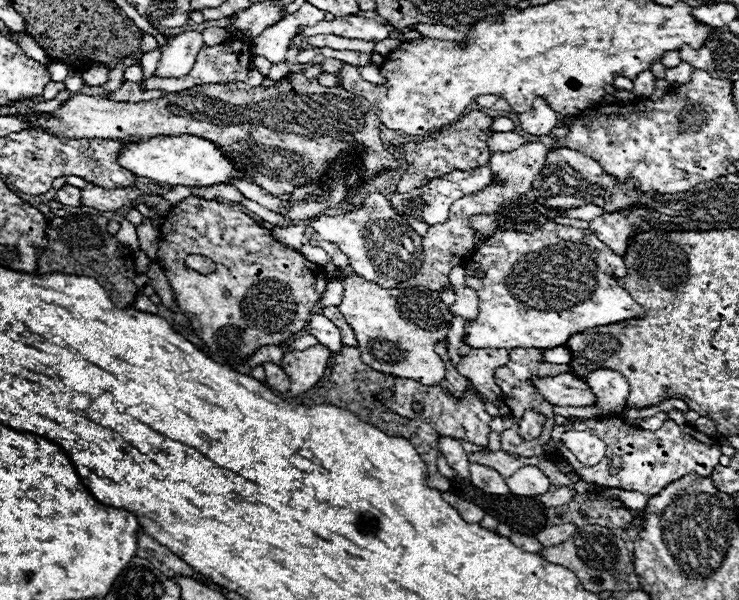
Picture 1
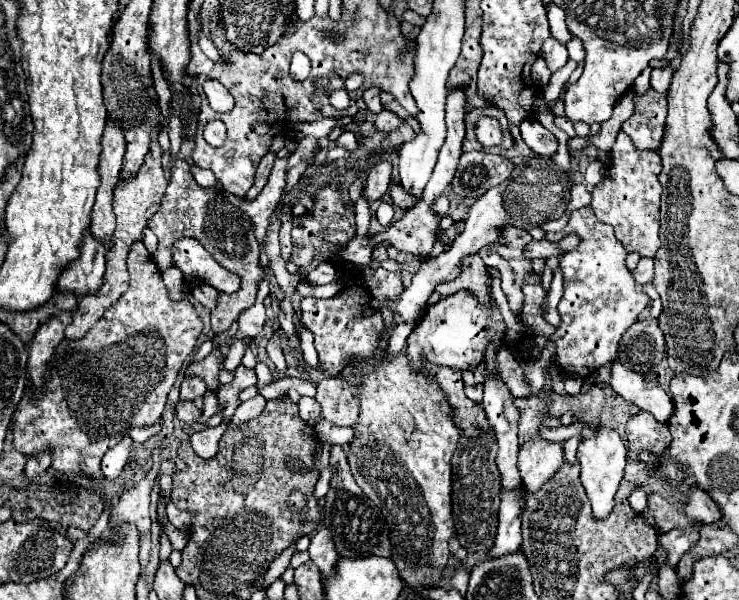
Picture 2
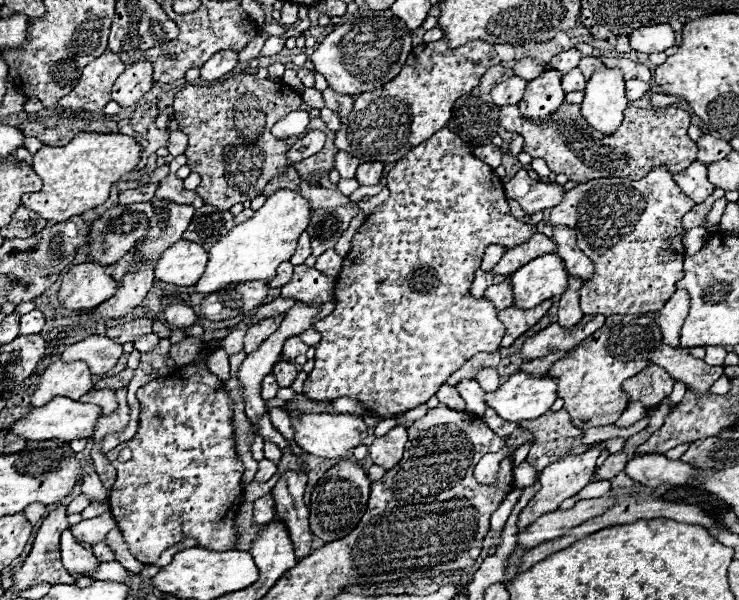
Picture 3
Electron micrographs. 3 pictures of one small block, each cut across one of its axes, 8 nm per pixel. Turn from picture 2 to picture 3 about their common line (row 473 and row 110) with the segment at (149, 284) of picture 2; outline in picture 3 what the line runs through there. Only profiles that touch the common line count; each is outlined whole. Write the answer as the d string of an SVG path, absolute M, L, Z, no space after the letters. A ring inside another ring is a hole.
M106 50L82 70L78 86L58 102L58 108L68 112L102 112L102 108L112 100L110 90L116 78L124 70L124 62L112 50Z

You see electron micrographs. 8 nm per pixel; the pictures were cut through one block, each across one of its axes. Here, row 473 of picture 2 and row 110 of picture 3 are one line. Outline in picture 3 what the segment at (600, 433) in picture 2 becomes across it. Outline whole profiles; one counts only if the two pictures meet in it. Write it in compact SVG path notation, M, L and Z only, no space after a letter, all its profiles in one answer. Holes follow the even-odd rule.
M600 68L592 74L584 90L582 116L602 134L612 134L622 122L622 112L628 106L624 96L624 78L616 68Z

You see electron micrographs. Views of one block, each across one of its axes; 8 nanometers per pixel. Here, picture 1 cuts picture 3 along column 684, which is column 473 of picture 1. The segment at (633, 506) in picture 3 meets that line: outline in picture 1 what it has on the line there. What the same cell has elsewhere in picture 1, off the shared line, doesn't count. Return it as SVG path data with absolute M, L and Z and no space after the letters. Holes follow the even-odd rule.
M442 492L442 496L446 498L446 502L448 502L452 508L458 510L458 514L460 514L466 522L476 522L476 524L478 524L478 522L484 518L484 510L482 510L480 506L476 506L476 504L472 504L472 502L466 502L466 500L462 500L462 498L450 494L450 492Z

